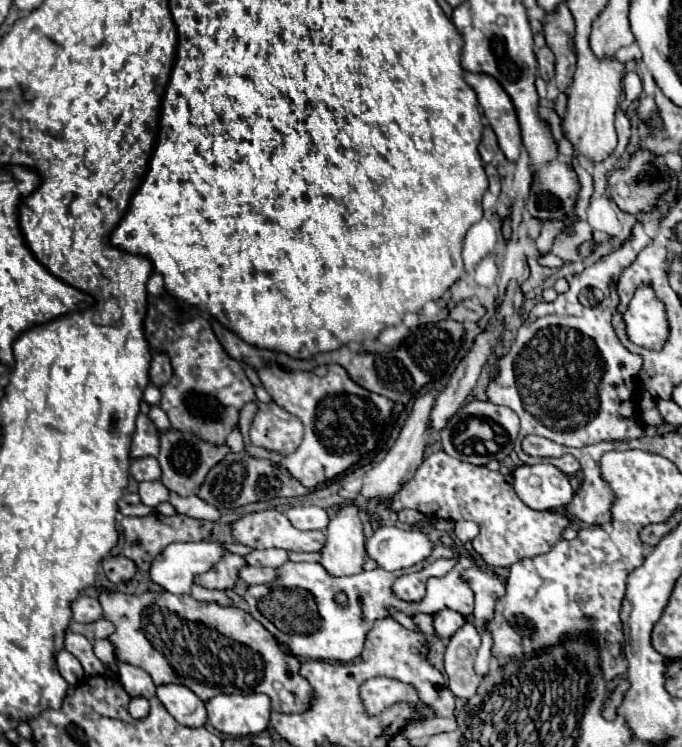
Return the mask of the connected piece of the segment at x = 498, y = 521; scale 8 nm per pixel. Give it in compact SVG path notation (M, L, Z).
M435 451L423 459L413 479L391 497L389 509L395 513L399 513L401 509L415 509L431 519L475 521L481 531L473 539L473 549L491 567L511 567L525 557L535 557L551 551L551 547L561 539L561 531L569 525L569 519L561 513L541 513L529 509L517 497L513 483L509 483L501 473L491 471L483 465L479 467L457 461L445 451Z

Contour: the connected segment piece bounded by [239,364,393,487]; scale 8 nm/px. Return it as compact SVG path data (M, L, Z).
M330 364L325 377L317 377L315 373L309 373L309 371L289 373L281 369L279 365L261 367L257 369L257 373L259 373L263 387L271 395L271 399L303 421L305 435L303 435L301 445L289 457L281 453L269 453L267 449L261 449L261 447L253 447L249 439L249 427L257 413L257 405L254 402L247 403L241 409L241 419L239 419L239 429L243 433L245 451L255 457L267 457L283 465L305 487L315 487L319 483L325 483L327 479L333 479L335 475L353 467L365 453L375 449L383 433L383 427L391 419L393 403L387 397L371 393L359 387L357 383L353 383L347 371L338 364Z

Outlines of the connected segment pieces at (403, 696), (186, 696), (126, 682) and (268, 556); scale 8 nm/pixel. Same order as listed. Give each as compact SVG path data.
M373 677L361 685L361 701L369 715L377 715L385 711L393 703L409 703L415 709L421 709L421 701L417 689L413 685L405 685L403 681L389 677Z
M159 685L157 697L177 723L187 727L203 727L207 721L205 703L185 685Z
M117 661L117 667L119 667L119 681L131 697L141 695L145 699L151 699L155 695L155 683L149 677L149 673L145 673L141 667L123 661Z
M253 549L249 555L245 555L245 561L249 565L263 565L263 567L279 567L287 561L285 549Z

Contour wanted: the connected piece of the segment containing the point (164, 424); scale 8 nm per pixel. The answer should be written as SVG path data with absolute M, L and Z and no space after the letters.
M153 405L151 411L149 411L149 417L151 421L159 427L159 431L167 431L171 425L169 425L169 417L165 417L165 411L159 407L159 405Z

